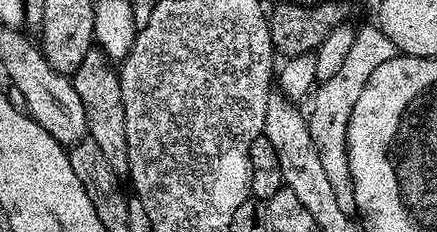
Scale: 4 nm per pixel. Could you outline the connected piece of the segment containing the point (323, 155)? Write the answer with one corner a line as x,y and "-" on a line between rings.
379,25
360,26
342,68
330,80
319,83
310,98
312,111
306,114
310,140
314,140
314,148
318,148
318,160
322,160
322,169
334,188
334,201
338,203
338,208
347,212
356,209
348,159
350,114
354,112
354,104
358,104
358,96
362,96
362,88
366,88
366,80
370,80
375,70
386,64
386,60
397,57
397,54
395,44
390,36
386,36
386,32
380,30

